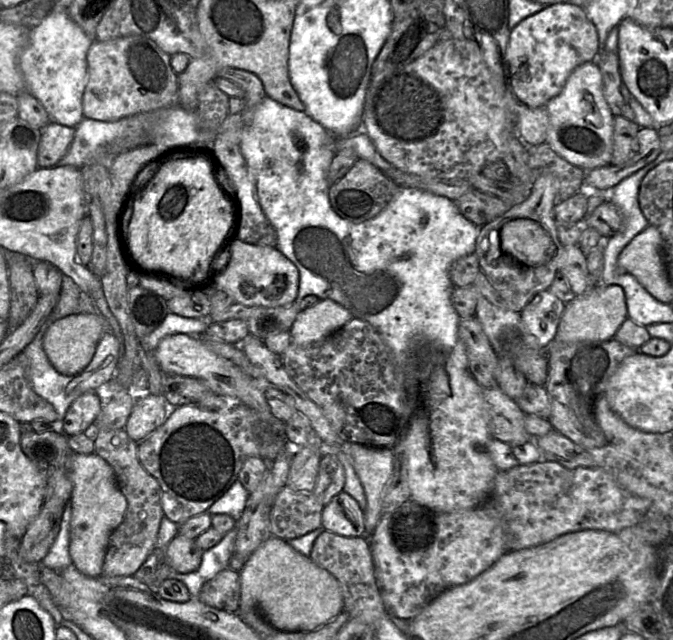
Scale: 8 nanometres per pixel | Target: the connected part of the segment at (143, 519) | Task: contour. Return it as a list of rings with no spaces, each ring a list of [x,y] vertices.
[[[100,429],[93,436],[95,453],[102,457],[114,470],[117,485],[127,500],[127,510],[117,528],[111,533],[101,575],[108,577],[133,576],[145,559],[154,551],[160,523],[164,517],[159,482],[142,466],[138,458],[139,443],[129,437],[125,429]]]

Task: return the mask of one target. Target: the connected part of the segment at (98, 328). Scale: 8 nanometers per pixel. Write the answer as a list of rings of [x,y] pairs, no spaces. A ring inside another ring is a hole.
[[[99,313],[68,315],[45,327],[43,349],[58,372],[66,376],[78,375],[91,362],[100,339],[107,332],[109,332],[109,323]]]

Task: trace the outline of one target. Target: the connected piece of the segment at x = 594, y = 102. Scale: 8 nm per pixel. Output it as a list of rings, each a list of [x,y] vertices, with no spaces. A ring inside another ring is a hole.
[[[595,60],[575,68],[563,90],[546,104],[545,109],[549,115],[545,144],[585,171],[611,164],[614,115],[604,97],[602,73]]]

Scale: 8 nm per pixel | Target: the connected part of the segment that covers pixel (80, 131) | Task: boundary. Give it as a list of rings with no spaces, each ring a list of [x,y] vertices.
[[[84,118],[75,128],[74,140],[57,166],[82,169],[95,165],[98,162],[99,149],[121,137],[127,128],[128,118],[115,122]]]

